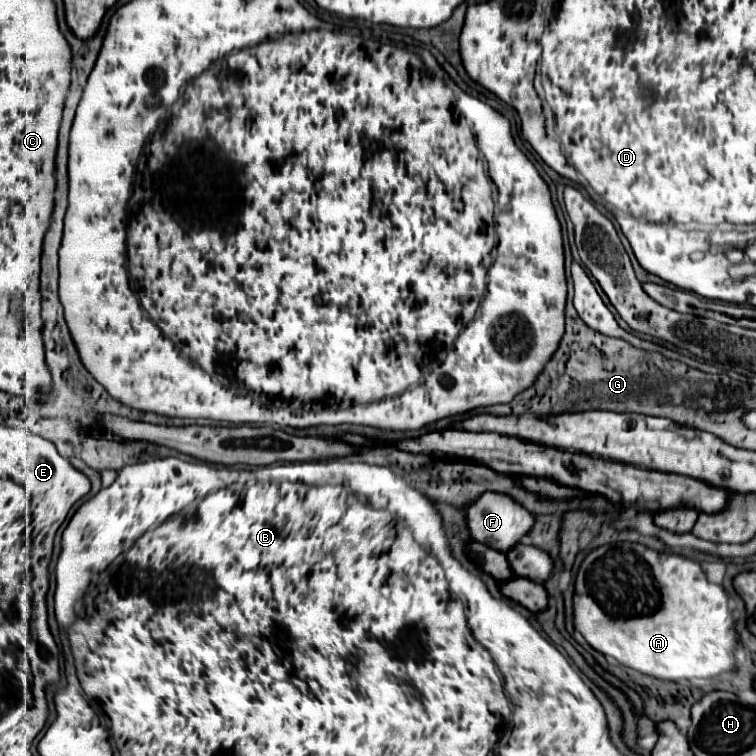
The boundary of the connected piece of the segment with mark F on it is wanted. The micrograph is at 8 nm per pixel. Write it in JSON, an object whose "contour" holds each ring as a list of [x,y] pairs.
{"contour":[[[483,494],[483,498],[479,498],[479,502],[475,502],[475,506],[471,506],[471,510],[465,510],[465,514],[467,514],[467,522],[469,522],[473,540],[477,540],[497,552],[503,552],[503,554],[513,550],[531,532],[531,528],[535,524],[533,514],[529,514],[517,502],[511,502],[511,498],[503,498],[503,494]]]}

